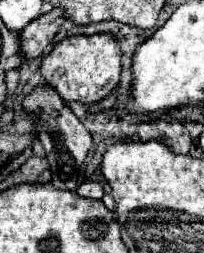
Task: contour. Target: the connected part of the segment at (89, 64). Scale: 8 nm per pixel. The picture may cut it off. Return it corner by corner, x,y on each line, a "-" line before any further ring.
112,32
64,38
44,56
40,72
64,102
100,102
120,82
120,44

